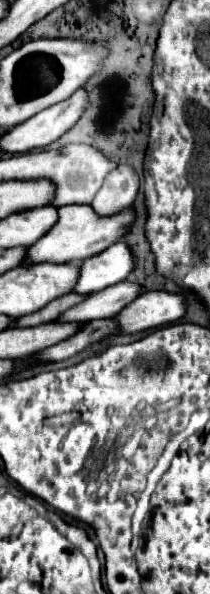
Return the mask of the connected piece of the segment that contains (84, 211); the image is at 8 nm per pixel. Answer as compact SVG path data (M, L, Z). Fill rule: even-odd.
M71 204L71 206L61 206L59 208L59 218L53 228L37 240L37 244L29 246L25 252L25 266L31 264L41 264L41 262L53 262L53 264L75 264L79 260L85 260L89 256L95 256L97 252L103 252L107 246L117 242L121 236L125 236L131 228L133 222L133 210L127 208L117 216L111 218L99 218L91 206L83 204Z

